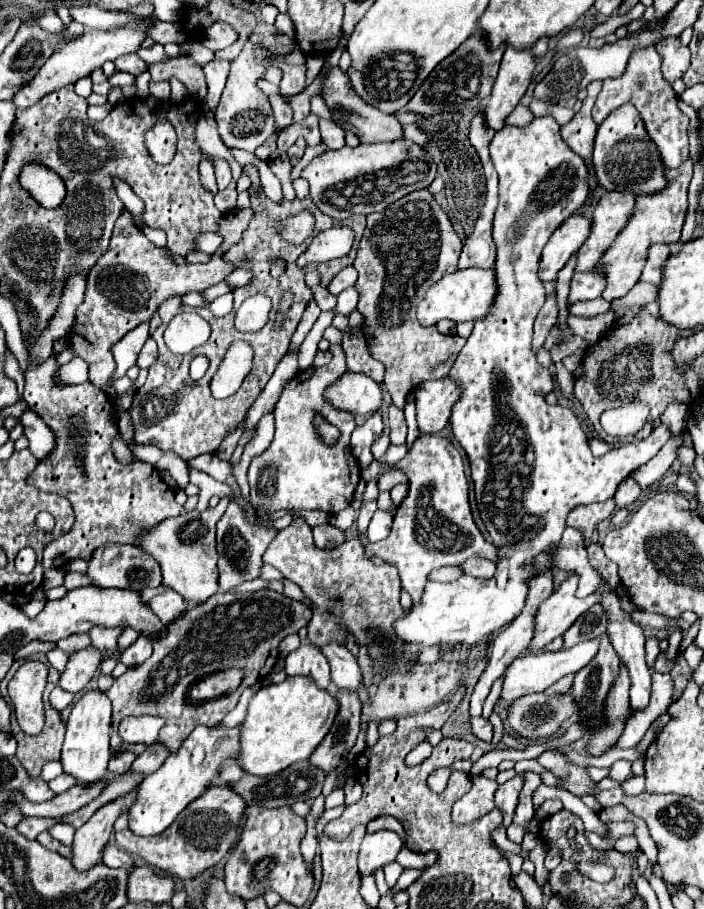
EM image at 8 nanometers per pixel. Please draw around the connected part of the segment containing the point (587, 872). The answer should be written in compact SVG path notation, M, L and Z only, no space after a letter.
M577 862L577 864L575 864L575 868L577 868L583 876L587 876L587 878L591 878L591 880L595 880L595 882L609 882L609 880L613 878L613 874L615 874L613 866L609 866L609 864Z

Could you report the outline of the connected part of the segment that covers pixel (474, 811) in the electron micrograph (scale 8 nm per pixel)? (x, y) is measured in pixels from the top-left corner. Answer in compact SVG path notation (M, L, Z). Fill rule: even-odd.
M471 774L471 782L473 782L471 790L459 802L455 802L452 808L452 820L459 826L469 824L495 808L493 794L497 790L497 782L473 774Z

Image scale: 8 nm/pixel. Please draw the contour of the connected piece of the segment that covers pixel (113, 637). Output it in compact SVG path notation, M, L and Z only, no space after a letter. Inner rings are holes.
M93 626L91 628L93 632L91 634L91 640L93 640L93 646L99 648L101 652L109 652L109 654L119 654L117 652L117 638L121 636L121 632L125 628L105 628L105 626Z

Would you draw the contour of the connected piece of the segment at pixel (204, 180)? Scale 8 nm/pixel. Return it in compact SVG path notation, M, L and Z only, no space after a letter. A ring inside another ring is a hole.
M203 160L199 166L199 174L201 174L201 186L211 192L213 196L217 194L217 182L215 182L215 172L213 172L213 164L209 160Z

